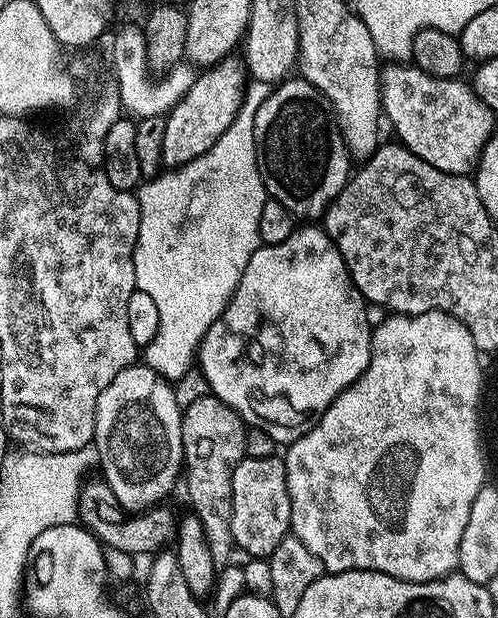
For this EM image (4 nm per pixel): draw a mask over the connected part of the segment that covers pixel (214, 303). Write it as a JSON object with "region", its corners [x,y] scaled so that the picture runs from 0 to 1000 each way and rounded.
{"region":[[[504,129],[494,139],[482,180],[474,193],[466,193],[466,206],[434,225],[416,248],[307,290],[287,291],[273,307],[281,374],[269,401],[269,458],[275,472],[283,479],[287,474],[317,505],[317,534],[289,558],[289,589],[343,620],[357,620],[382,595],[392,595],[398,563],[418,529],[442,516],[454,494],[468,484],[490,445],[490,432],[498,432],[498,419],[506,419],[518,403],[510,398],[510,383],[522,388],[522,341],[530,341],[538,314],[518,275],[510,170],[518,170],[518,138]]]}

